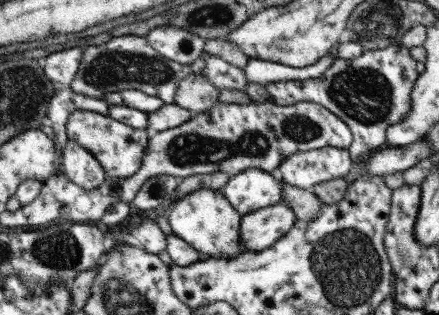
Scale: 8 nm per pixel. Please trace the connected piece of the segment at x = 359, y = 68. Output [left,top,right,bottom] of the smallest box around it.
[263,45,419,186]

